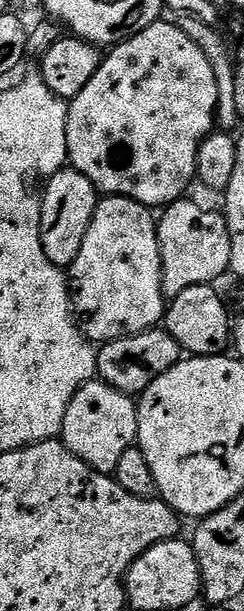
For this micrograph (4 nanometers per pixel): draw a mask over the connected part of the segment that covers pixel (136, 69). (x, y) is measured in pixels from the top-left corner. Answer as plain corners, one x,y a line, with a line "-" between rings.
162,21
150,24
142,32
138,32
132,38
120,43
119,46
113,46
103,55
98,72
78,92
76,98
71,99
68,107
68,123
66,124
66,144
68,145
68,162
71,169
82,172
90,184
94,184
101,195
111,196
113,198
129,198
135,202
140,202
143,206
149,208
163,208
169,206
171,202
179,202
185,197
188,185
194,182
196,178
196,153
200,143
213,133
217,125
216,110
218,106
218,82
215,79
214,68
211,67
211,61
203,55
202,49
181,29

